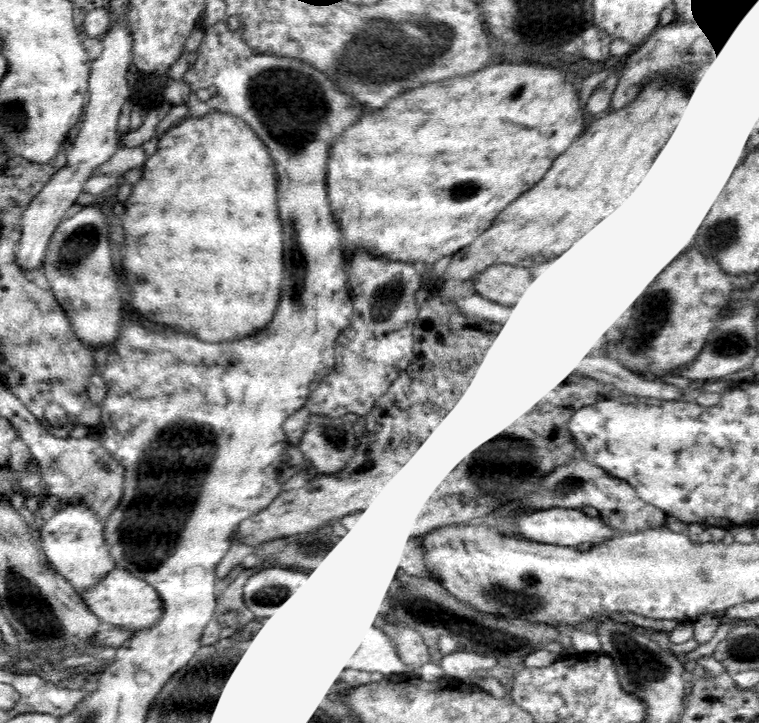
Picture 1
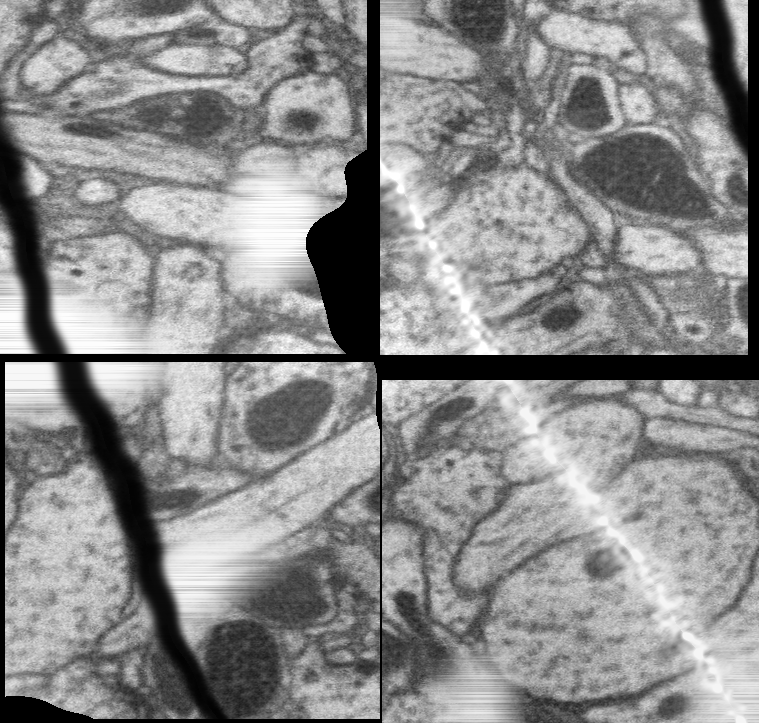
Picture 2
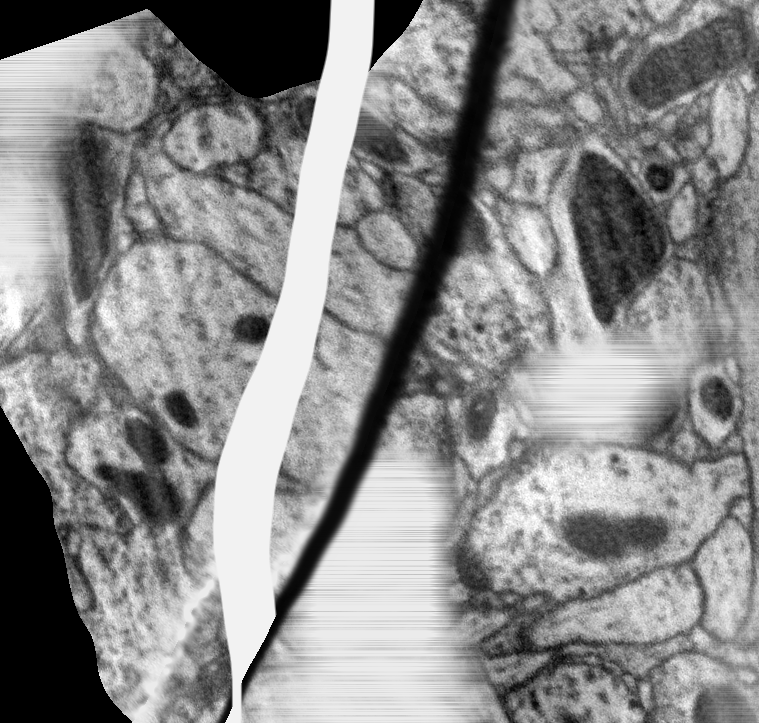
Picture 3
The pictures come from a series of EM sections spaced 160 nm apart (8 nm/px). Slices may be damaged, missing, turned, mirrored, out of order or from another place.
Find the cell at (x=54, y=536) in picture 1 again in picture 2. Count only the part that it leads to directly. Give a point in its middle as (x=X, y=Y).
(x=181, y=328)

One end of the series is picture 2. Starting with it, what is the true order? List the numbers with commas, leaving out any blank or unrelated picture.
2, 3, 1

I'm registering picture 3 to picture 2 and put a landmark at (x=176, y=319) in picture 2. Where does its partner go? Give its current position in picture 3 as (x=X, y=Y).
(x=613, y=602)

